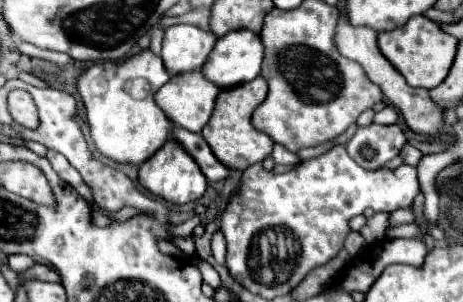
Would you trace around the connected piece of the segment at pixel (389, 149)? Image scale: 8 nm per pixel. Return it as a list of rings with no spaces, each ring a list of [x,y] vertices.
[[[371,124],[359,128],[345,148],[351,154],[351,158],[365,170],[379,170],[399,154],[405,142],[405,134],[397,124]]]

